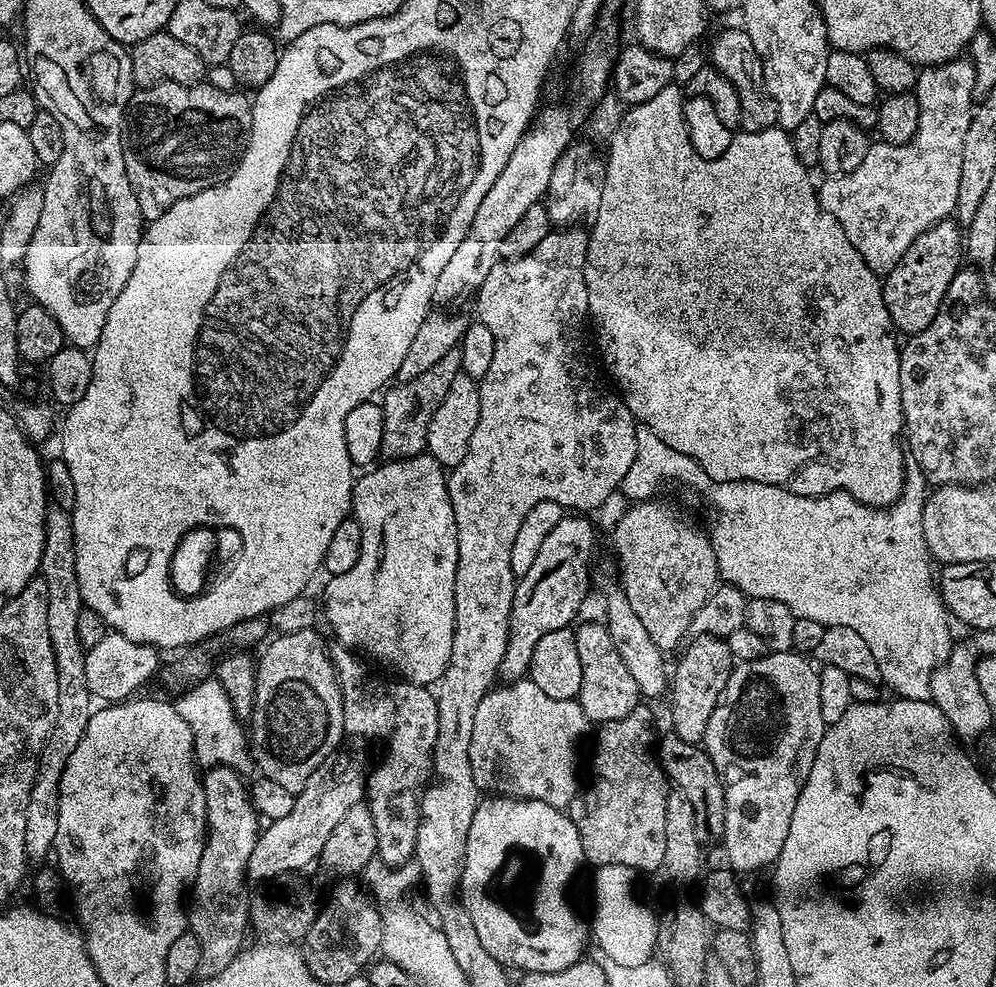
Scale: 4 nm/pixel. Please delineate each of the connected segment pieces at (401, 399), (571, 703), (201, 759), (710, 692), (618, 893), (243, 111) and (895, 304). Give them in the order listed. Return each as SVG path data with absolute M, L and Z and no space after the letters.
M454 347L450 350L450 354L444 355L438 362L434 362L434 366L430 366L430 370L418 374L418 378L410 378L397 383L395 385L397 388L389 387L383 393L385 396L382 396L384 425L382 426L381 457L388 460L409 460L415 456L425 455L430 420L434 418L438 406L441 406L446 398L451 382L461 372L460 349Z
M527 678L517 680L511 686L505 688L508 688L505 692L496 690L484 696L482 702L478 702L478 711L474 713L474 734L472 735L472 773L474 774L474 782L480 788L481 793L484 794L497 792L505 796L515 796L526 800L541 800L555 808L567 809L568 803L576 797L577 791L581 787L580 752L576 747L579 746L580 739L587 734L588 728L590 729L590 722L582 710L579 699L559 700L558 698L550 698L548 695L542 694L542 690L538 690L538 686L534 686L534 682Z
M206 678L183 692L186 693L179 699L176 698L174 703L183 721L190 726L195 761L204 768L227 767L242 774L253 771L254 762L245 729L243 732L241 721L220 682L214 678Z
M702 636L691 641L693 644L688 649L683 649L684 657L676 666L676 677L670 680L670 696L672 692L672 728L671 731L682 742L700 744L706 734L706 726L710 726L710 714L719 706L720 699L728 685L728 679L734 667L727 639L718 636Z
M615 865L598 866L593 872L594 886L594 916L592 924L590 920L590 930L593 941L600 946L602 953L607 959L618 962L622 966L640 966L642 963L653 959L656 947L656 939L652 937L652 927L656 925L656 917L653 909L648 905L644 906L636 899L634 894L634 884L638 879L636 869L630 866Z
M206 82L190 86L159 84L135 93L126 116L124 165L134 198L138 198L138 210L145 221L157 220L170 210L170 206L198 194L203 188L214 187L232 175L244 155L248 135L252 133L252 100L243 95L247 96L240 90L214 90L214 86Z
M952 218L941 220L933 228L927 228L910 250L906 250L900 264L883 277L884 301L888 303L893 325L901 333L915 334L926 330L945 307L948 290L958 278L960 248L962 252L962 232L960 236L960 228L954 221Z

